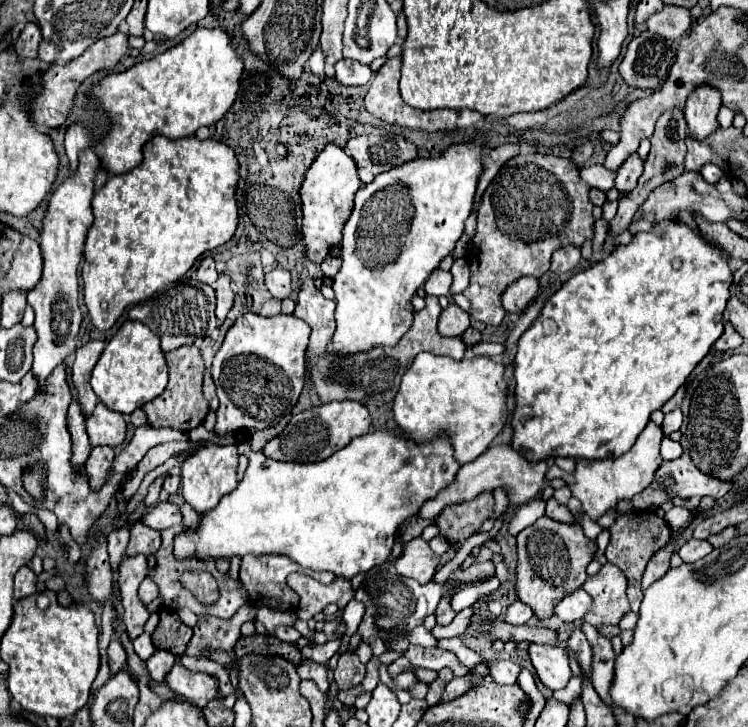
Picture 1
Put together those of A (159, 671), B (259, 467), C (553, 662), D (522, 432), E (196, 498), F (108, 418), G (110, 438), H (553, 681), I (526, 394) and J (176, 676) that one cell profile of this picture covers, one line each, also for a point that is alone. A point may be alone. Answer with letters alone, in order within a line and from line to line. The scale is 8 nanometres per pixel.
A
B
C H
D I
E
F G
J

